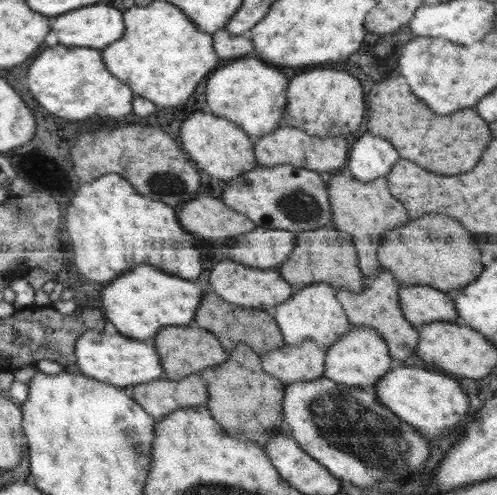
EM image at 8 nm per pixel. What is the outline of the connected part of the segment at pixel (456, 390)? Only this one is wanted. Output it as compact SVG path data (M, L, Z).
M398 367L390 369L375 384L376 396L380 402L397 414L409 425L418 426L424 432L420 432L426 438L442 438L450 436L452 428L458 426L466 414L468 414L469 398L455 379L449 374L442 375L435 371L419 367Z

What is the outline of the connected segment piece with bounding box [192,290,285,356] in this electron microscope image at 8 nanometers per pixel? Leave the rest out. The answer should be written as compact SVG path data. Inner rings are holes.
M208 290L202 295L203 299L196 311L192 325L211 332L227 353L234 350L239 342L247 344L259 356L285 345L282 333L271 312L230 304L212 290Z

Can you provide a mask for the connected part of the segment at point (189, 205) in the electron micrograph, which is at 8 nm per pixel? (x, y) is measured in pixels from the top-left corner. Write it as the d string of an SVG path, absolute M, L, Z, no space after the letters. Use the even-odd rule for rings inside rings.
M196 196L184 203L178 214L184 230L208 238L208 242L230 243L240 234L252 232L257 226L245 214L232 210L219 196Z

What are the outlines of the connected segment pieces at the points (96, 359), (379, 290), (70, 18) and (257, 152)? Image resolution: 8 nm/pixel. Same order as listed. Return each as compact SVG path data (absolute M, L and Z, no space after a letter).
M88 330L76 341L75 357L82 374L125 390L163 376L159 353L154 344L150 341L128 338L120 333L109 335L104 331Z
M380 266L374 279L364 278L364 291L360 293L338 289L336 298L340 301L346 313L349 324L354 327L364 327L378 331L387 342L390 356L405 361L417 351L419 332L410 325L400 308L398 290L400 285L394 276Z
M102 3L84 6L56 16L52 32L56 32L58 42L64 46L103 50L123 36L122 12Z
M290 124L287 127L278 127L270 134L266 134L259 139L254 139L254 143L254 156L258 165L278 166L280 164L291 164L318 173L340 171L346 166L350 151L345 137L320 138Z

